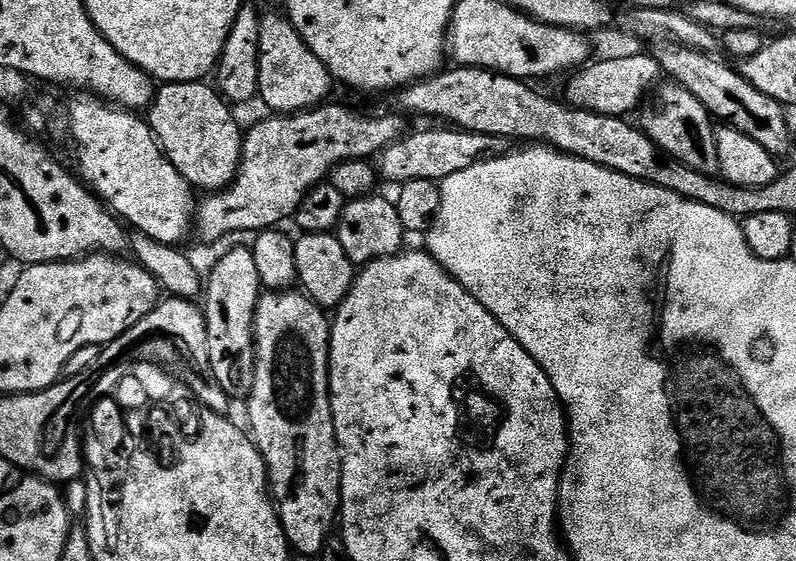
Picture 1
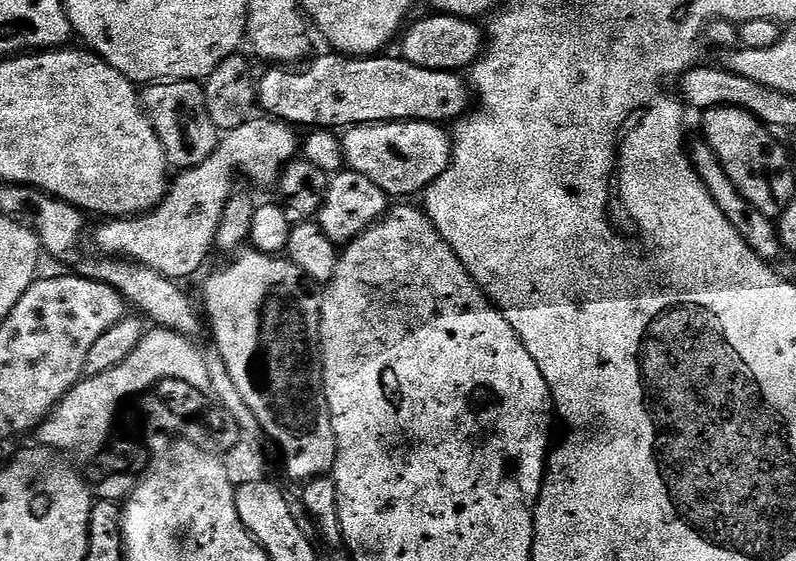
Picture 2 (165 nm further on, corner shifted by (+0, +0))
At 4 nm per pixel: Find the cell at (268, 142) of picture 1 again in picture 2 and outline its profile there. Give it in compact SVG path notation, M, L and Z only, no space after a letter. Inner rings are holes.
M249 118L236 129L225 131L220 137L214 154L206 158L193 168L185 168L180 176L171 181L168 193L157 208L138 216L127 218L112 218L93 234L92 240L96 243L97 253L108 258L127 258L133 264L141 264L158 274L168 276L177 282L184 282L187 276L192 276L208 260L208 255L214 252L216 235L218 234L218 222L222 218L222 210L228 199L232 197L237 187L236 179L240 172L245 172L256 184L275 185L280 179L281 172L297 159L298 135L297 129L290 124L283 124L281 120L271 118Z

